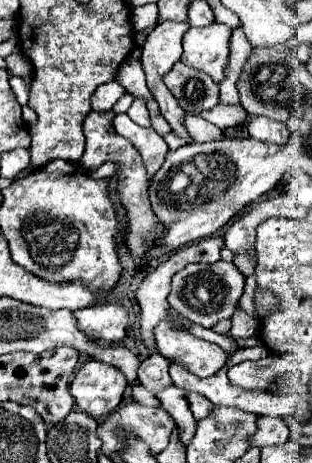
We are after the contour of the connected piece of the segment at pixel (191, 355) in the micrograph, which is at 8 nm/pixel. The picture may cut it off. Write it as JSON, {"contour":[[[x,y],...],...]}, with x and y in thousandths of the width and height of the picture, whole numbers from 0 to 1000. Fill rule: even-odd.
{"contour":[[[513,695],[494,708],[494,739],[526,773],[577,782],[641,816],[692,808],[731,778],[731,765],[705,747],[551,708],[538,695]]]}

